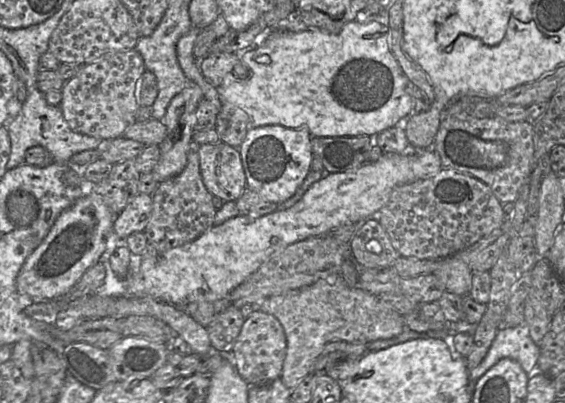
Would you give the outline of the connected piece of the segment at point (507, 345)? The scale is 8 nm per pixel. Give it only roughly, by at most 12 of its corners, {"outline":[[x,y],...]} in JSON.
{"outline":[[525,323],[500,329],[470,370],[474,383],[503,358],[530,379],[541,374],[540,347]]}

